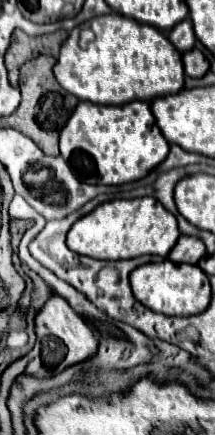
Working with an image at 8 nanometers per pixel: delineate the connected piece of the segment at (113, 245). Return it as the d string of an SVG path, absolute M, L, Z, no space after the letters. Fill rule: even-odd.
M138 197L138 199L114 199L98 205L92 213L80 217L68 231L68 247L86 257L94 259L132 259L138 255L168 255L180 237L176 217L164 209L160 201L154 197Z

